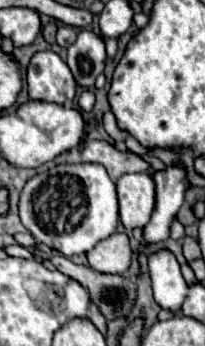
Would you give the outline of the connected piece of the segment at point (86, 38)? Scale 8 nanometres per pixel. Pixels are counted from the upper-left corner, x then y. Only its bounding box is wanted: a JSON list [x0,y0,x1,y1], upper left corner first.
[66,29,106,87]

